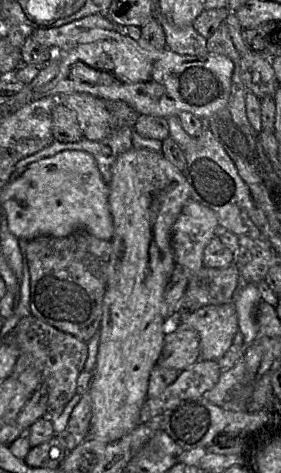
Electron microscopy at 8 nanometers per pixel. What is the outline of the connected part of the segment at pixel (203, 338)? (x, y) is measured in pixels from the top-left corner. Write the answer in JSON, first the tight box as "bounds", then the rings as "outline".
{"bounds":[175,302,239,361],"outline":[[[234,302],[208,305],[175,322],[188,326],[199,334],[200,359],[218,361],[225,355],[239,331]]]}

